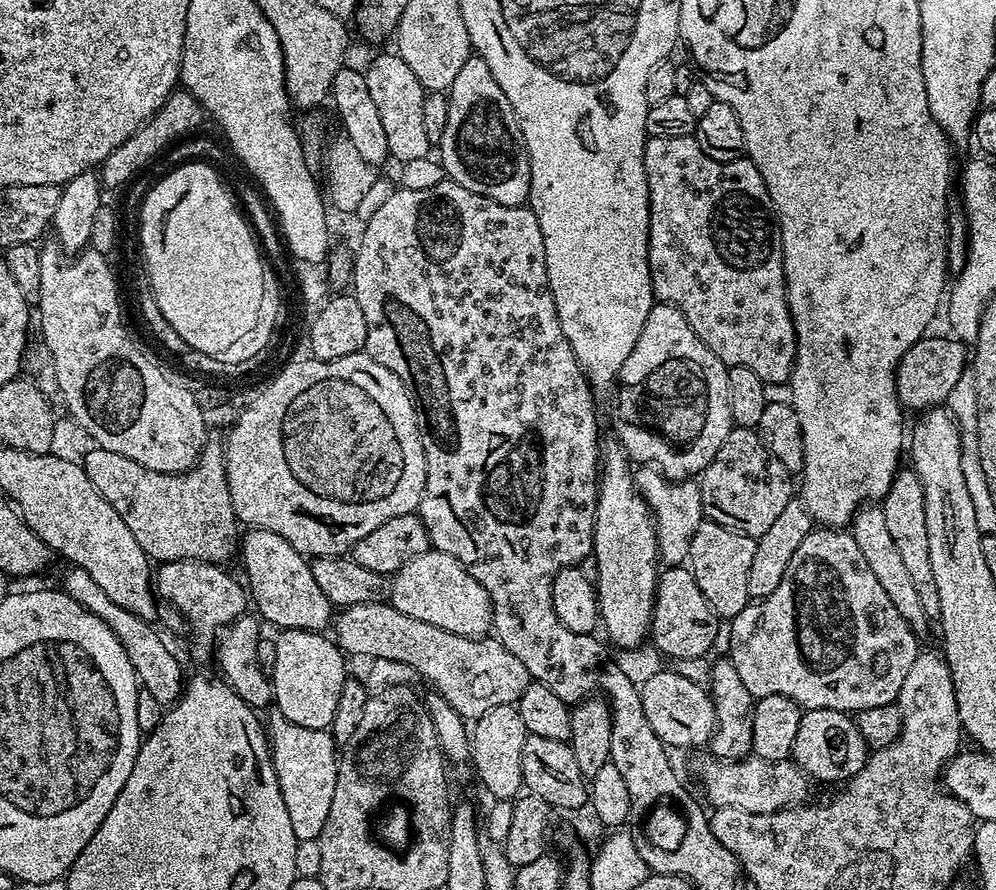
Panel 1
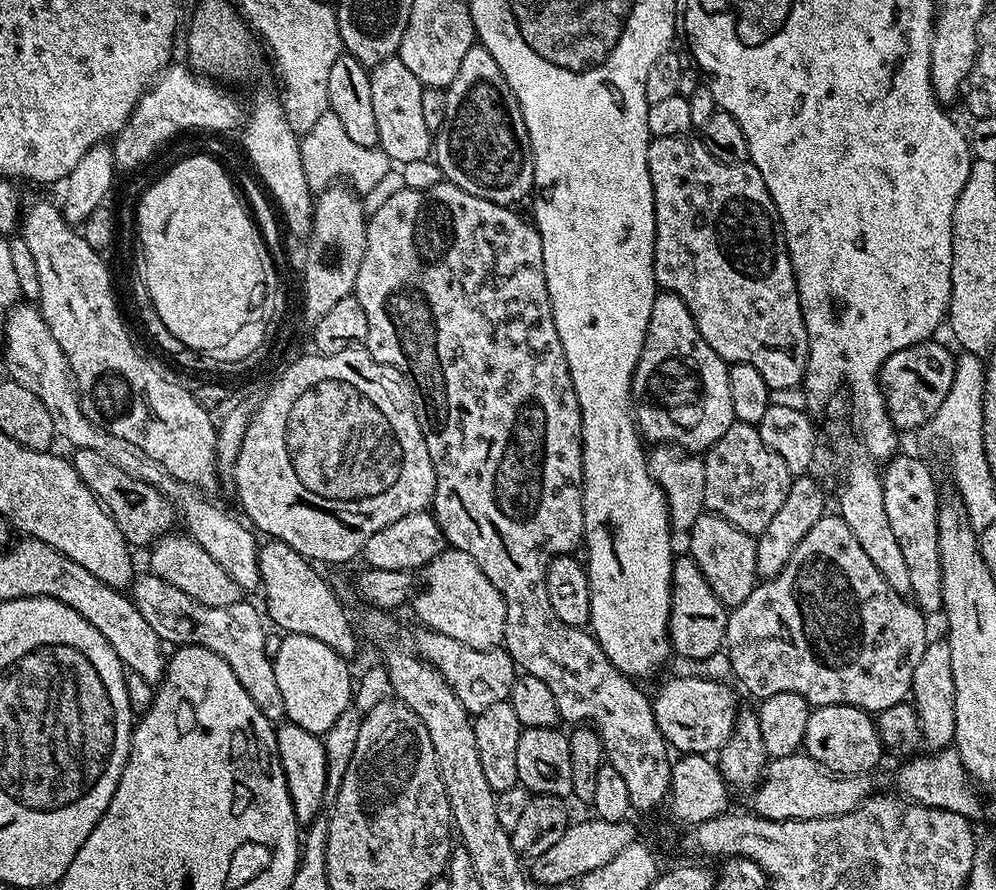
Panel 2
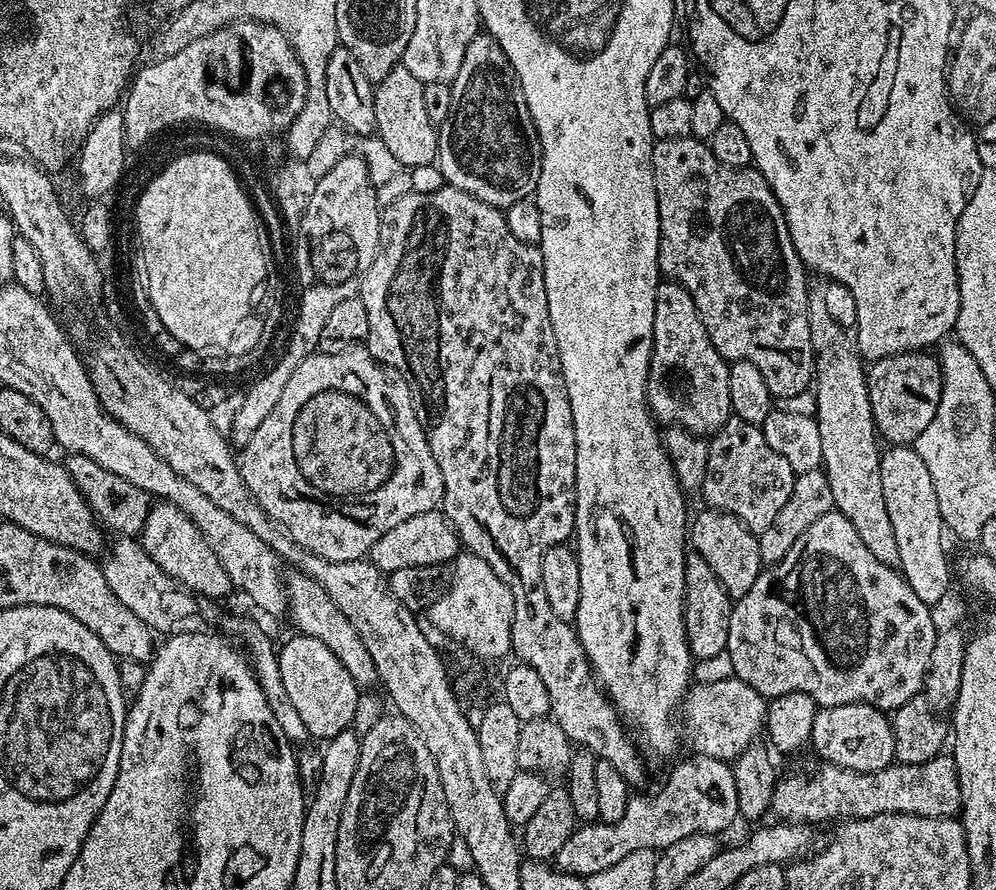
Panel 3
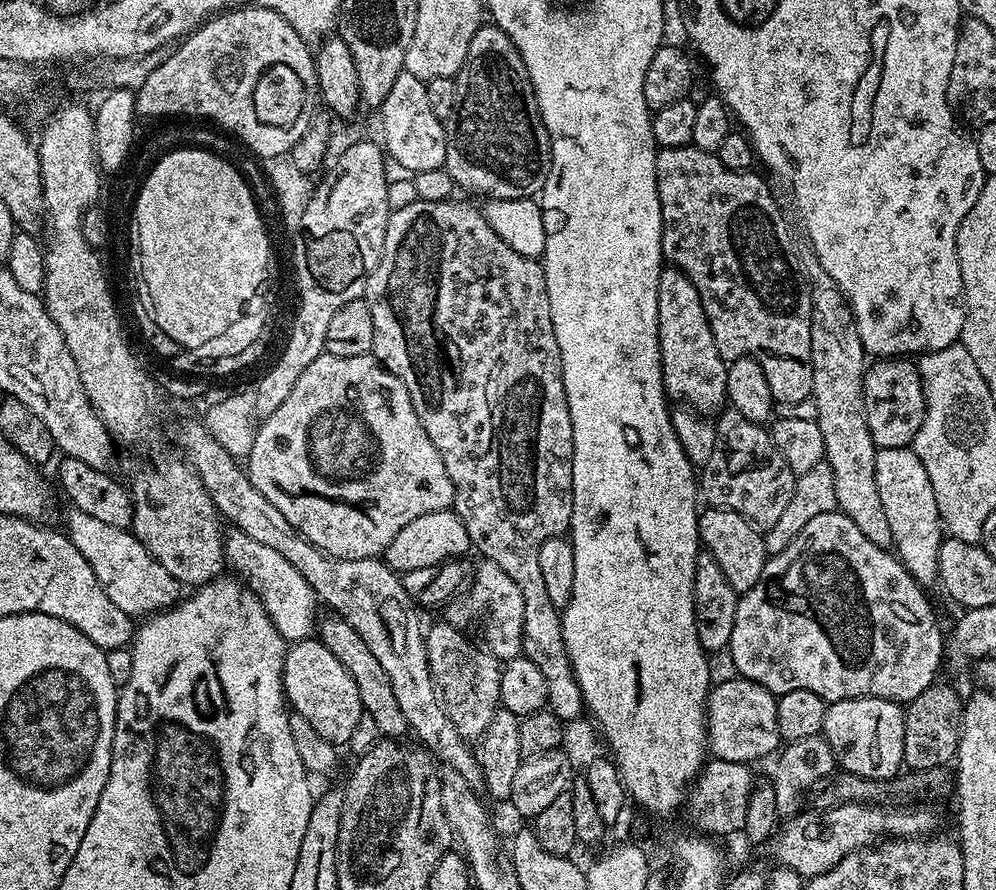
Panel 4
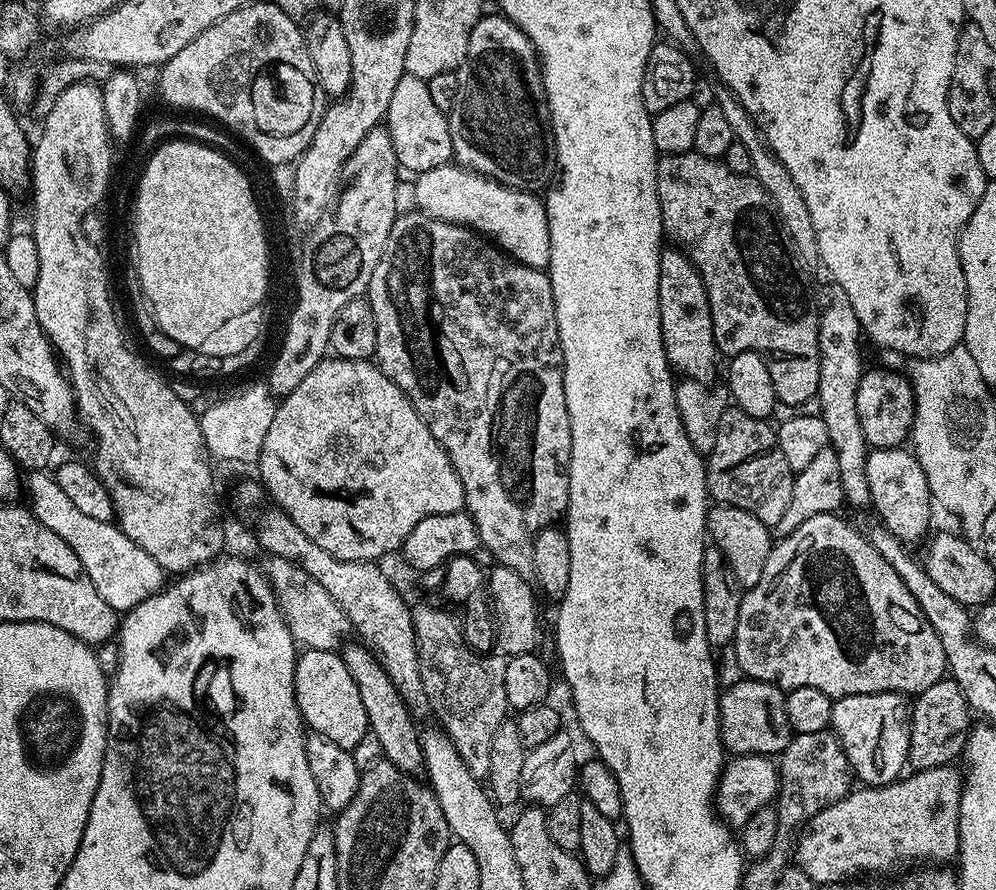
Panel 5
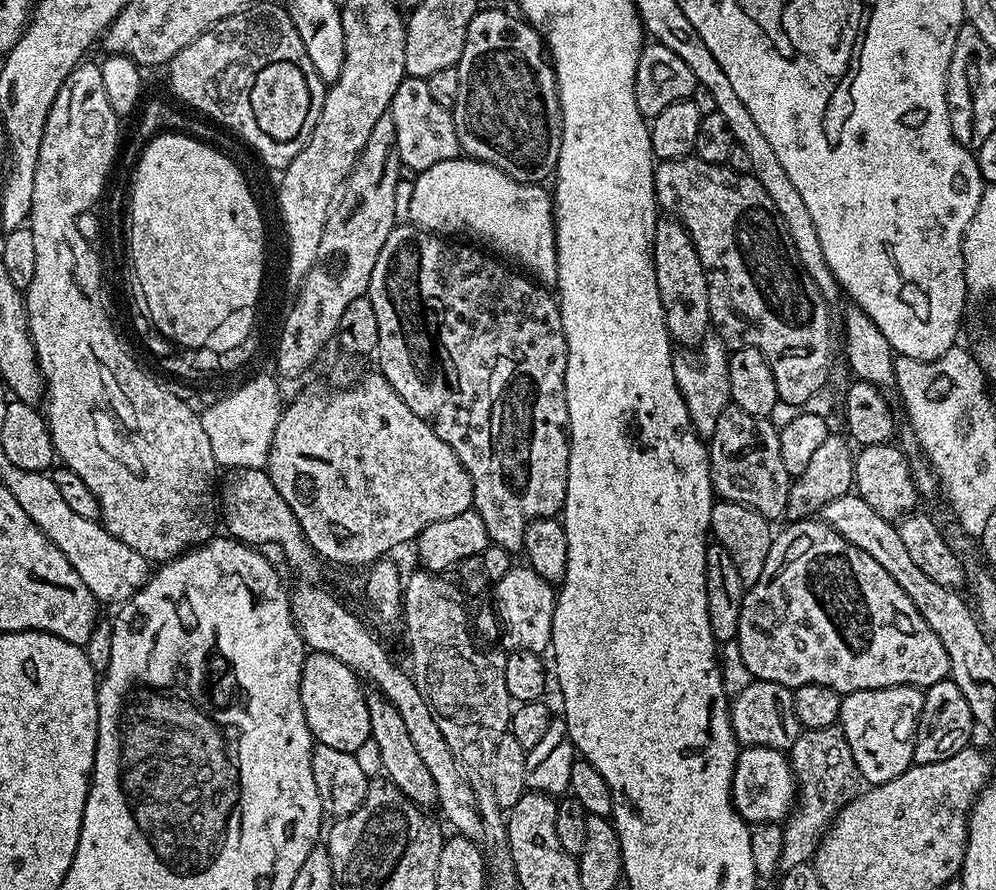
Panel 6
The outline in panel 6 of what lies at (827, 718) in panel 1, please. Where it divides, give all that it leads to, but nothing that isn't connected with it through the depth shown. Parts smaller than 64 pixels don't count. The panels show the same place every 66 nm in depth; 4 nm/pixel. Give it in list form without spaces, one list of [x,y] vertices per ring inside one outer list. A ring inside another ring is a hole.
[[[909,684],[858,690],[841,699],[838,727],[846,734],[846,742],[850,742],[850,754],[854,754],[861,781],[872,786],[885,784],[912,767],[914,738],[923,701],[924,692]]]

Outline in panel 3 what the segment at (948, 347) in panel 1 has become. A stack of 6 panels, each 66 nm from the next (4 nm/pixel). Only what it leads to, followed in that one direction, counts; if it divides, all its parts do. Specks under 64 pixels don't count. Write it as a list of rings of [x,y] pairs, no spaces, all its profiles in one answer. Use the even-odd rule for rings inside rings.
[[[924,350],[899,352],[871,361],[867,369],[870,410],[881,441],[892,446],[912,446],[930,425],[942,398],[943,374],[939,359]]]

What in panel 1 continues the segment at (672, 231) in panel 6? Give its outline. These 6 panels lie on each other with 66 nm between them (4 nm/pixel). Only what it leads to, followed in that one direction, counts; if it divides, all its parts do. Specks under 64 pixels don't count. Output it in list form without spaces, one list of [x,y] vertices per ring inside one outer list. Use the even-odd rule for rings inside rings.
[[[653,303],[646,326],[642,326],[642,334],[638,334],[630,358],[622,362],[618,377],[620,393],[616,396],[616,420],[620,425],[616,428],[616,436],[629,461],[640,466],[655,466],[667,480],[699,477],[734,427],[730,414],[728,369],[729,365],[724,364],[698,334],[694,334],[694,326],[686,322],[682,310],[669,304]]]

